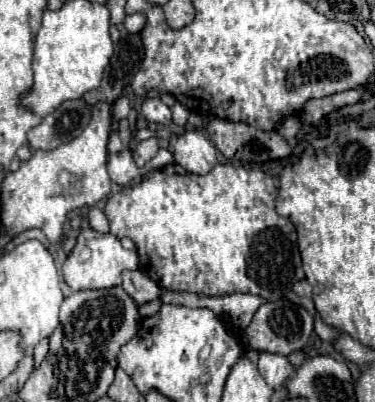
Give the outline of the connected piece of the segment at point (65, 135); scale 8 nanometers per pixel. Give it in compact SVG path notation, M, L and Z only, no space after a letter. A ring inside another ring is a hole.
M85 100L63 102L53 114L45 116L39 126L29 132L33 150L53 150L77 138L91 120L91 106Z

